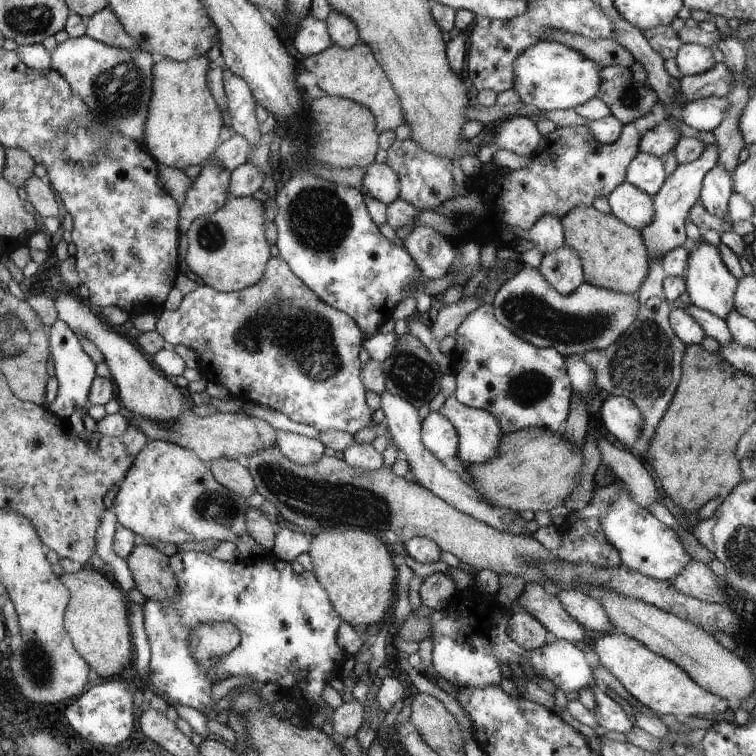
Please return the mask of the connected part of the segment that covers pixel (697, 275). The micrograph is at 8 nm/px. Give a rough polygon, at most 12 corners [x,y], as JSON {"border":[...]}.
{"border":[[701,239],[687,256],[691,304],[724,320],[739,280]]}

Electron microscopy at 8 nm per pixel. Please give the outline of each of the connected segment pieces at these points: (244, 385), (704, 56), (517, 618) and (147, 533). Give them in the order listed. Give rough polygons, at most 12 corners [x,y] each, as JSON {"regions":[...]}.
{"regions":[[[274,257],[155,330],[232,397],[320,431],[372,422],[363,330]],[[683,44],[676,53],[682,75],[704,74],[716,64],[715,46]],[[524,610],[508,620],[508,634],[524,650],[545,645],[547,627]],[[148,443],[118,484],[119,524],[176,545],[246,532],[244,498],[195,451]]]}

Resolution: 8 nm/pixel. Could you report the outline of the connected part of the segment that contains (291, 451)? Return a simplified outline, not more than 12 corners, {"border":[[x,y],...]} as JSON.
{"border":[[276,429],[276,447],[300,466],[318,462],[319,440]]}

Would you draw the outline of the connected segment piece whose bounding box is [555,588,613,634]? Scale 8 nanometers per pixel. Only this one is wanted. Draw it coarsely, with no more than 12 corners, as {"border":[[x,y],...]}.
{"border":[[582,589],[556,598],[586,630],[609,633],[611,616]]}

